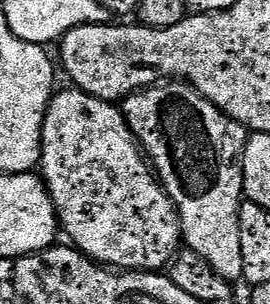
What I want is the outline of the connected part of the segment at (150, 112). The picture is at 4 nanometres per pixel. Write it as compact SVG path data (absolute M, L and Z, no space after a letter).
M162 81L155 87L146 87L144 91L136 91L135 94L129 95L123 100L123 110L125 112L125 120L129 123L129 128L133 130L133 136L141 144L141 149L145 152L157 178L160 179L161 186L164 187L165 192L169 194L171 201L177 207L179 221L181 222L181 238L184 246L190 251L199 253L199 257L203 257L203 261L207 261L207 265L211 265L211 269L215 269L215 273L219 273L219 277L230 281L244 280L243 244L239 242L239 209L245 194L241 158L245 152L245 143L249 139L250 132L243 124L235 122L234 119L228 119L214 103L207 101L190 83L184 81Z

